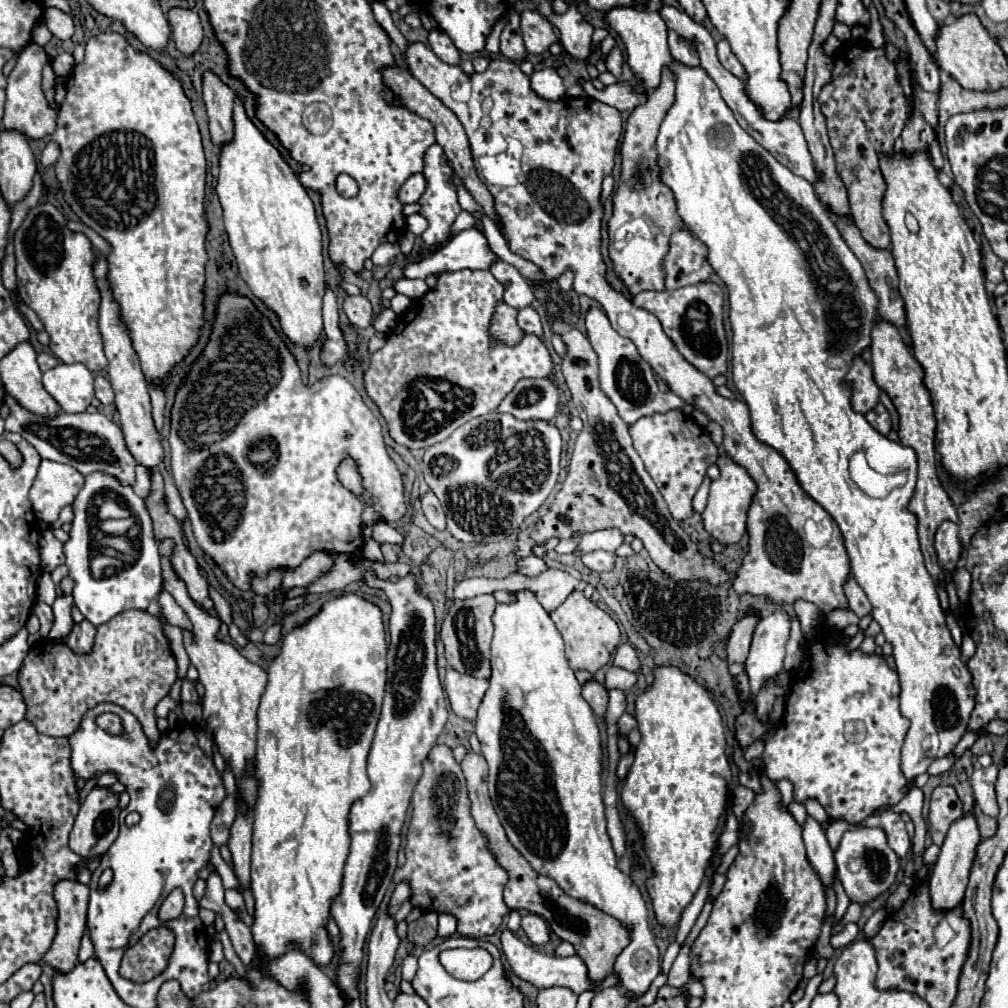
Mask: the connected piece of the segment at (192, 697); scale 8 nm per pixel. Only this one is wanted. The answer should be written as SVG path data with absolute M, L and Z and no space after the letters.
M184 680L184 682L182 682L180 700L182 700L182 702L198 702L198 700L200 700L200 696L198 696L198 692L194 690L194 684L190 684L190 680Z

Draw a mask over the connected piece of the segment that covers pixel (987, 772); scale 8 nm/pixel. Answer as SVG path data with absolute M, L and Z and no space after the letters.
M992 764L988 768L977 767L972 774L972 788L974 788L974 798L976 806L986 814L986 816L998 816L998 804L996 804L996 776L998 768Z

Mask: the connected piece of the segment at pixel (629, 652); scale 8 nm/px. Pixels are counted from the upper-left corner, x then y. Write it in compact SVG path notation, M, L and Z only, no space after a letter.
M630 644L618 646L612 664L614 664L614 666L620 666L620 668L626 668L626 670L630 670L630 672L638 672L638 670L640 670L638 654L636 654L634 646L630 646Z

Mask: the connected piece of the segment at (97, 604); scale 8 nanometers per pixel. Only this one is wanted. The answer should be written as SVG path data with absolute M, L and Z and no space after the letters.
M92 472L90 476L84 476L84 484L78 492L78 496L72 502L74 508L74 520L72 528L68 532L68 540L64 542L64 556L66 556L66 568L68 576L74 580L74 604L78 610L84 614L86 620L90 620L94 626L100 626L114 618L116 614L138 608L146 610L148 604L158 596L162 590L162 576L160 576L160 554L158 554L158 544L154 540L152 528L144 526L138 536L138 556L126 556L122 552L110 550L110 560L90 560L90 528L88 528L88 508L94 504L94 496L100 494L104 488L120 494L130 508L132 516L150 516L144 500L134 494L132 486L128 484L118 484L114 476L106 476L104 472Z

